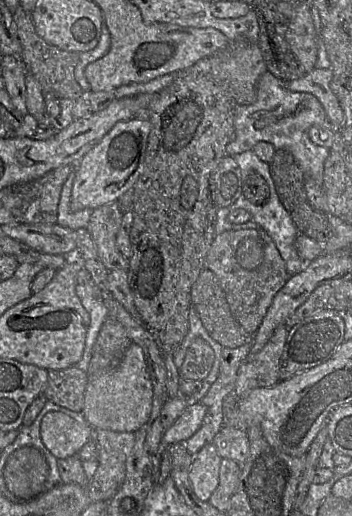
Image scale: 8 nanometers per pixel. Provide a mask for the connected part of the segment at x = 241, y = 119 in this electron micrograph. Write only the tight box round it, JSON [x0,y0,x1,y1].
[226,71,336,184]

